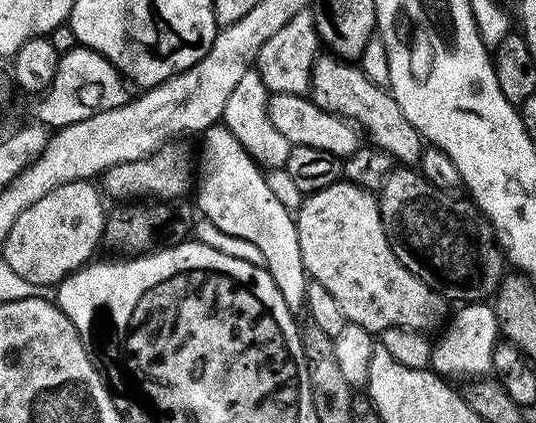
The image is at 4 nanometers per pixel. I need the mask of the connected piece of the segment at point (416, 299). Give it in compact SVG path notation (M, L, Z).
M339 191L306 194L303 204L294 214L301 243L301 259L307 268L308 278L321 283L325 291L332 293L350 324L360 325L372 335L382 335L389 327L432 331L439 324L442 326L449 317L448 302L436 289L430 289L421 279L417 279L417 275L413 275L413 271L406 269L397 255L393 255L381 223L378 196L371 191L335 192Z

